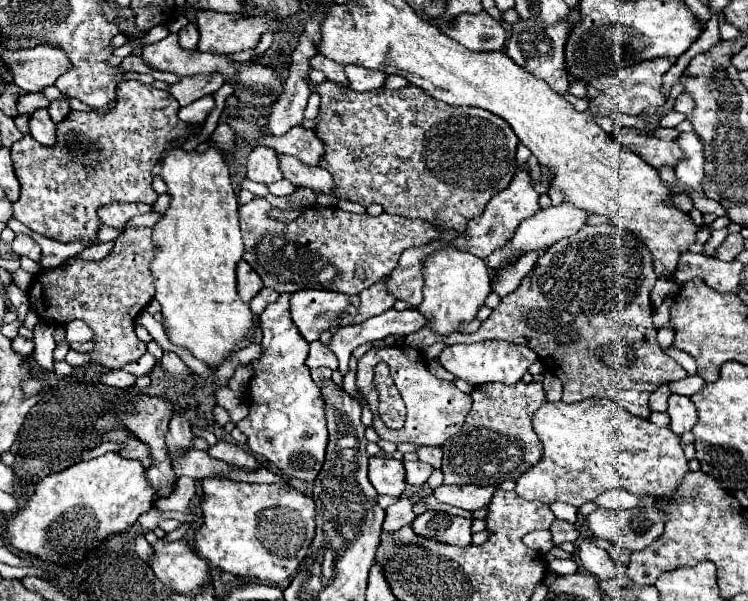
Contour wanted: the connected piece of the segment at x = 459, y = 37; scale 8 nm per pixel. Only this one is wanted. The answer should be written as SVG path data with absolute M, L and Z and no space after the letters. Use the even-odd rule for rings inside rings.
M485 10L459 16L453 28L445 28L445 32L473 52L497 52L505 46L507 38L501 22L491 18Z

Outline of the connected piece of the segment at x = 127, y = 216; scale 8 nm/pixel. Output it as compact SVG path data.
M115 202L115 204L109 204L109 206L101 206L101 208L97 210L97 214L99 214L99 218L101 218L103 224L119 230L119 228L123 228L133 216L137 216L137 214L147 214L147 212L151 212L151 210L153 210L151 206L141 204L141 202L137 202L137 204L121 204L121 202Z

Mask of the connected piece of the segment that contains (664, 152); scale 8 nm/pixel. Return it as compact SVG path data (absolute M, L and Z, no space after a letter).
M659 138L659 168L661 166L675 168L681 160L685 160L685 154L679 148L677 140L661 140Z

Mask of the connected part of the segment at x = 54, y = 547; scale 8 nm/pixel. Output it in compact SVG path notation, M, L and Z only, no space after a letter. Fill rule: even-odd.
M117 452L79 462L63 472L43 478L35 494L7 524L13 548L49 562L77 562L91 546L111 534L121 534L151 508L155 490L147 482L139 460L125 460Z

